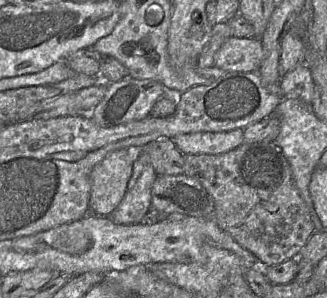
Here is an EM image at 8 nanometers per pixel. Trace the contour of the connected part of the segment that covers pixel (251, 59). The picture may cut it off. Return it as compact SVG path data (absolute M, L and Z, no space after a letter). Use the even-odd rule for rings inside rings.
M230 36L216 52L214 66L224 72L254 72L263 58L261 39Z

